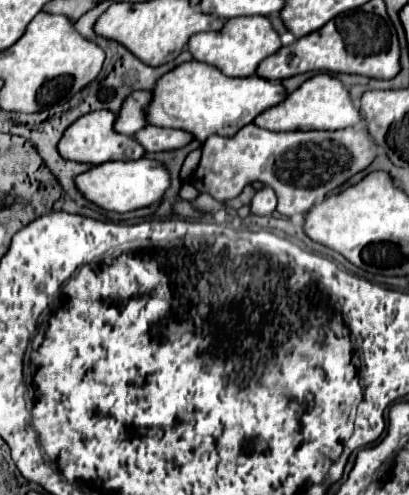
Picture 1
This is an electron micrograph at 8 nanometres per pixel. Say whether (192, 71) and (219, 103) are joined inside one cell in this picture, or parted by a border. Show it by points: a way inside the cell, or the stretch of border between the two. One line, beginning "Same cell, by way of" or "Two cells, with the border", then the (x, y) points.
Same cell, by way of (205, 84)

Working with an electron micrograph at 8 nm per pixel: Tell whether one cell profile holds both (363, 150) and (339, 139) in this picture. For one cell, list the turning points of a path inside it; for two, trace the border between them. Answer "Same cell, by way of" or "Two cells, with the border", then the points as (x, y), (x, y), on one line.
Same cell, by way of (351, 147)

